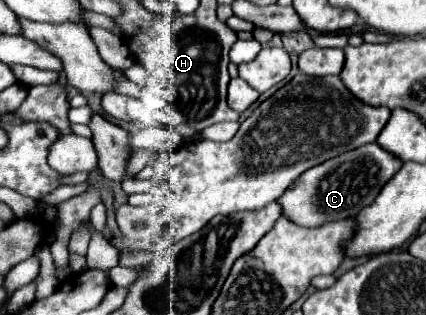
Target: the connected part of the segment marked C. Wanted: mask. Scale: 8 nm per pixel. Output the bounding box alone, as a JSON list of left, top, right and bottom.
[278,142,402,228]

